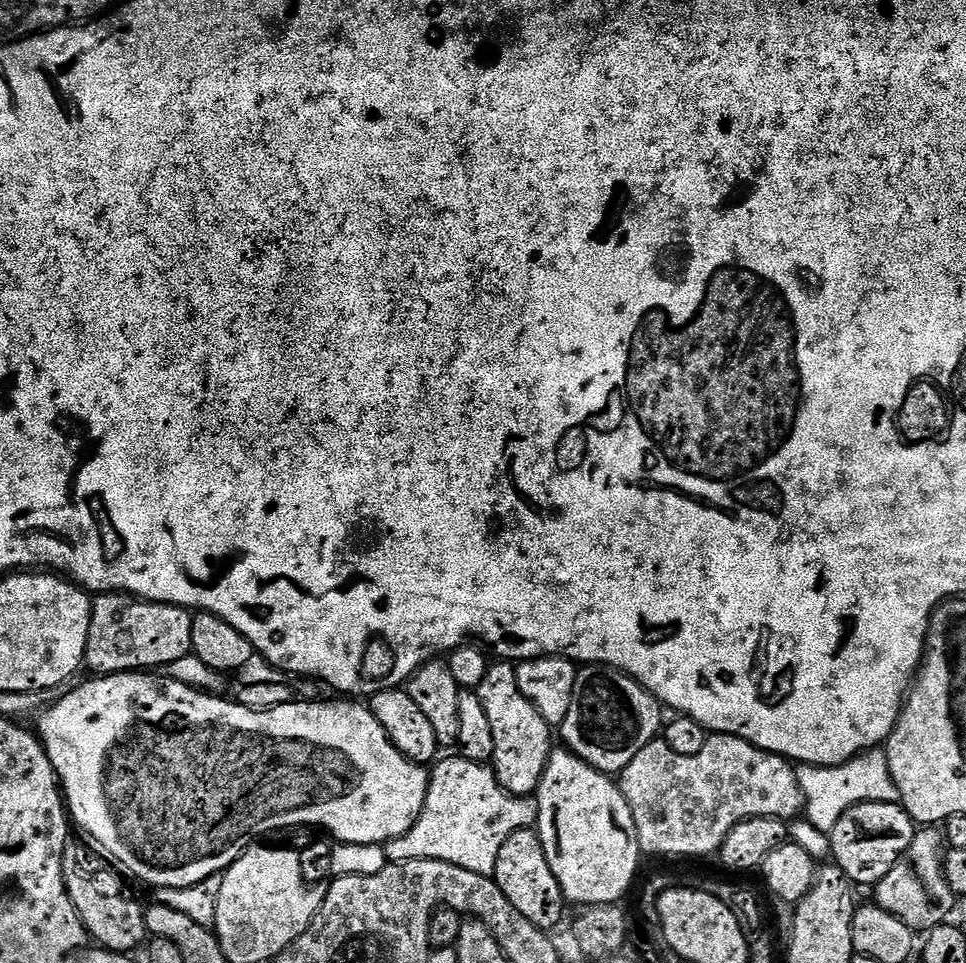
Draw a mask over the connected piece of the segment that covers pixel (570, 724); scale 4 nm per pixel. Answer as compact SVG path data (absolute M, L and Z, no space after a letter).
M602 664L584 666L577 671L574 698L570 698L570 710L563 724L559 725L558 732L559 735L560 732L564 735L563 743L575 756L602 773L619 774L626 766L630 766L630 758L634 758L634 754L638 754L638 750L642 750L645 744L657 735L657 713L653 711L657 704L658 701L649 692L645 692L637 680L630 678L620 669L606 668Z

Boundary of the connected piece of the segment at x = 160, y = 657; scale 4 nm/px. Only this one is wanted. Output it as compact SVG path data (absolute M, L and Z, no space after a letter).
M105 592L92 602L84 664L96 676L157 670L192 655L193 613L177 604L154 604L123 592Z

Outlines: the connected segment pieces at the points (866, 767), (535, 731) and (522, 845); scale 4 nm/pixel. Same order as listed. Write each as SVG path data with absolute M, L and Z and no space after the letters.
M873 750L862 756L855 756L833 768L816 768L802 764L796 768L796 777L802 786L804 812L808 820L824 834L830 834L834 826L855 804L894 804L900 799L898 790L890 778L890 766L883 751Z
M508 662L489 663L484 683L478 689L486 718L490 718L490 730L494 730L494 754L490 767L496 774L496 781L509 796L532 796L540 787L540 780L548 760L552 757L553 729L538 714L536 707L522 694L518 686L515 667Z
M523 828L510 834L510 838L502 842L502 850L498 850L494 879L502 894L510 898L510 906L514 906L514 910L518 910L522 918L545 930L553 930L552 928L559 926L566 901L558 886L558 878L554 878L554 870L550 870L550 862L546 862L546 850L542 850L539 832L532 828Z

